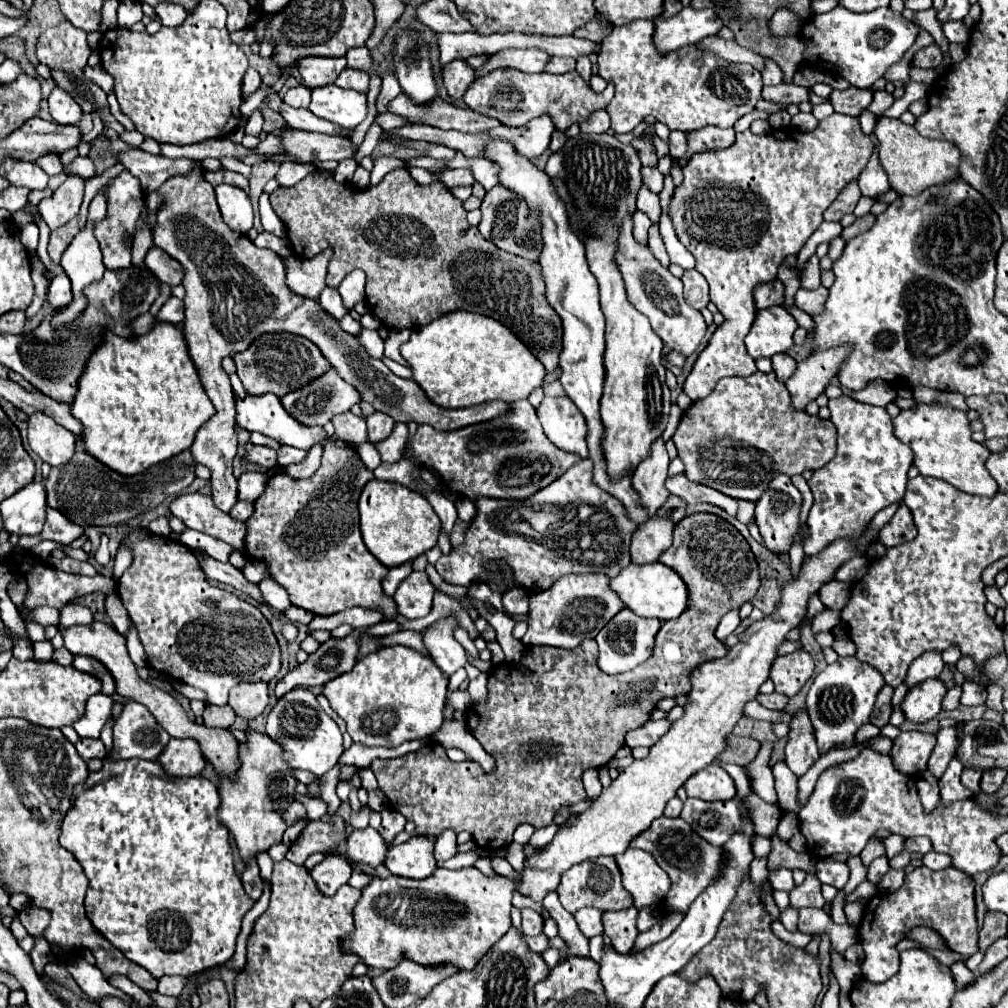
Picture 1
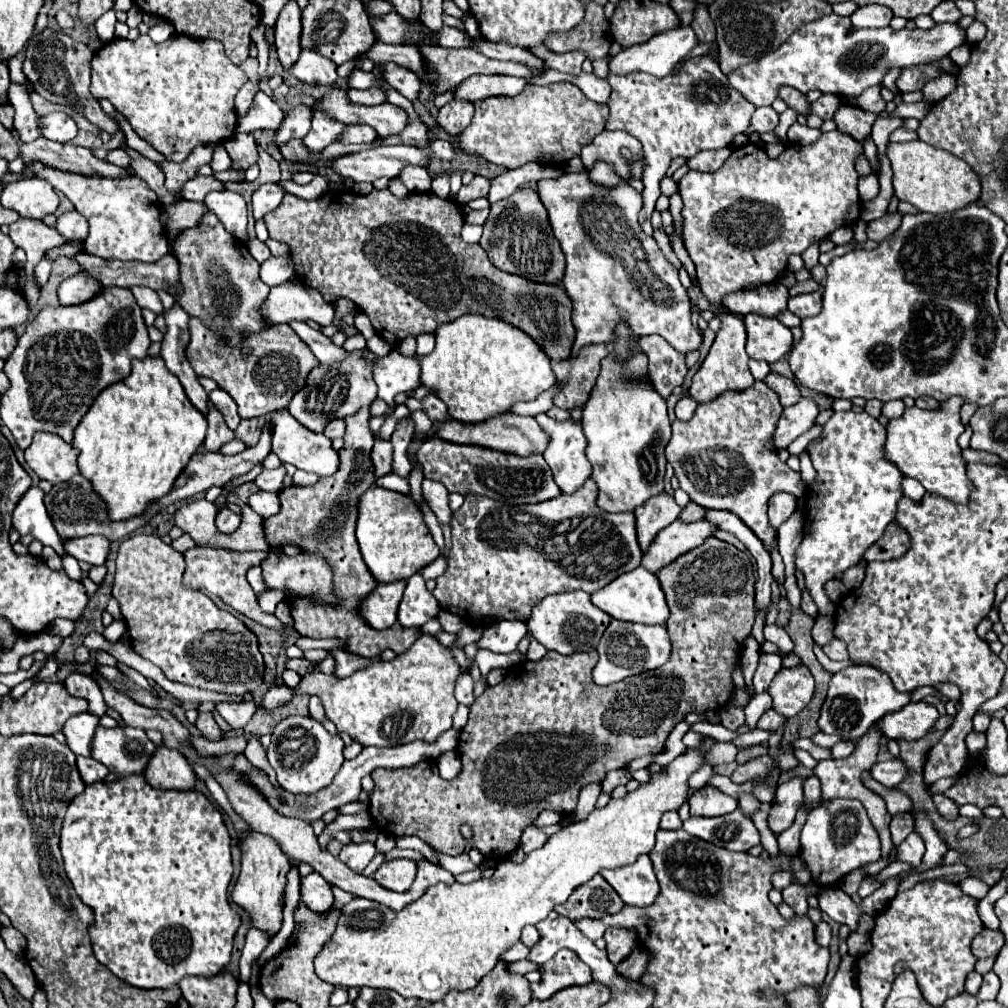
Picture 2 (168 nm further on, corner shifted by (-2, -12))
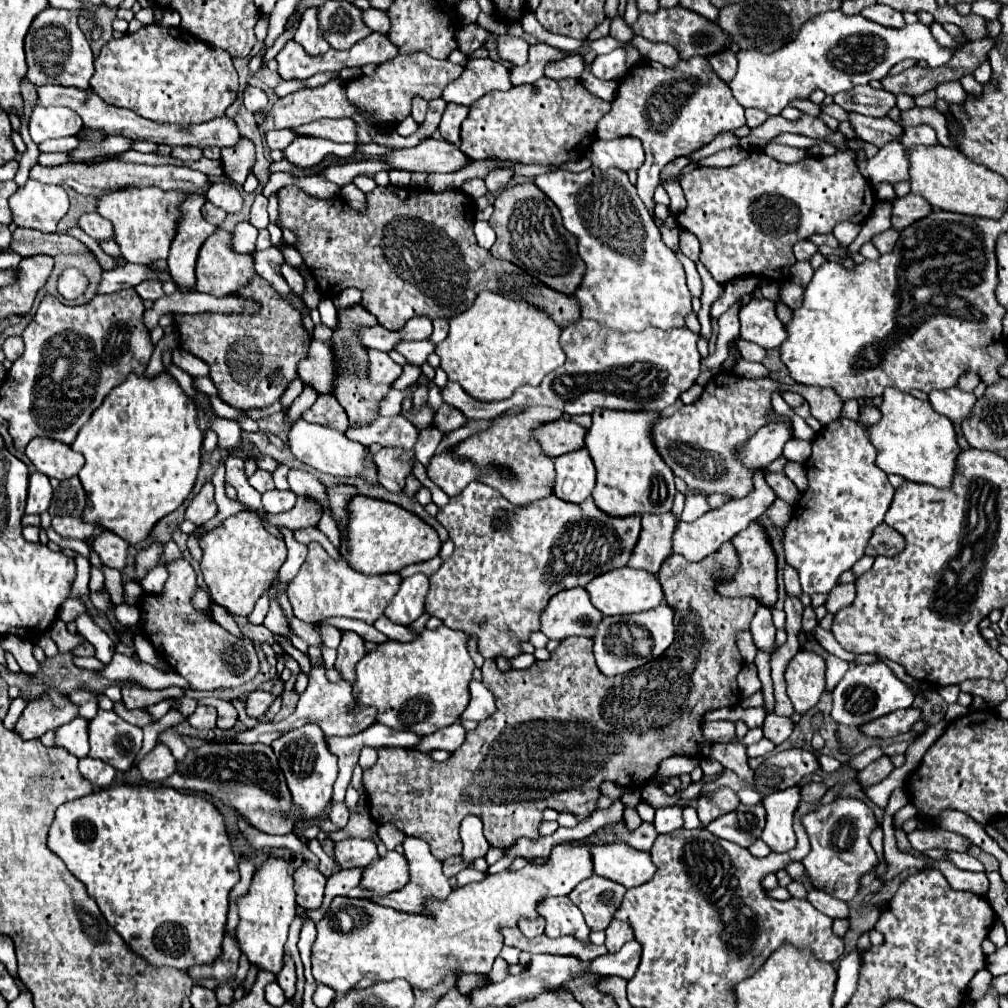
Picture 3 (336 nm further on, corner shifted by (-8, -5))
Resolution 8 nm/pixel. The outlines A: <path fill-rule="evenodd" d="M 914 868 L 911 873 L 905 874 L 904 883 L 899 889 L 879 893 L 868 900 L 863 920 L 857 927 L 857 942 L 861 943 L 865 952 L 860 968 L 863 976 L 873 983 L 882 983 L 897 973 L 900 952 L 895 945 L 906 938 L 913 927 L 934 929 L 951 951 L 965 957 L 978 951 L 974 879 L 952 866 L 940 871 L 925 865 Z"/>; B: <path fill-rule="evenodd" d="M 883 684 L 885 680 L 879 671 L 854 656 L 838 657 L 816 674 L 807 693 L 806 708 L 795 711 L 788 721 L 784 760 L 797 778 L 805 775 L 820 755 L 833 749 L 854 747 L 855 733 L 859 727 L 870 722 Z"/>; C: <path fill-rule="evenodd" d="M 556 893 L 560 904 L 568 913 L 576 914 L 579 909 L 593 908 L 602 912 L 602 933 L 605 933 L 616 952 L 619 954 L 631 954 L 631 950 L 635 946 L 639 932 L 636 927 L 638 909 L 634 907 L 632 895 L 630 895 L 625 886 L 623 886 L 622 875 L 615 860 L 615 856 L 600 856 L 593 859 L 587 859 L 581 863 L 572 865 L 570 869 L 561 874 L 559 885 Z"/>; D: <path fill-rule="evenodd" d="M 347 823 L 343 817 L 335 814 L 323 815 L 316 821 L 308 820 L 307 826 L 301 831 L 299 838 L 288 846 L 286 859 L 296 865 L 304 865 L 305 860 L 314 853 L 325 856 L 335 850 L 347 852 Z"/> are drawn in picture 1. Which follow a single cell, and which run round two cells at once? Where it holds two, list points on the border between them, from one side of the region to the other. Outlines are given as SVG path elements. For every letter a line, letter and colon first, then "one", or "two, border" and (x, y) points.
A: one
B: two, border (806, 707), (807, 716), (813, 727), (815, 743), (820, 754)
C: two, border (633, 906), (617, 910), (602, 912)
D: one

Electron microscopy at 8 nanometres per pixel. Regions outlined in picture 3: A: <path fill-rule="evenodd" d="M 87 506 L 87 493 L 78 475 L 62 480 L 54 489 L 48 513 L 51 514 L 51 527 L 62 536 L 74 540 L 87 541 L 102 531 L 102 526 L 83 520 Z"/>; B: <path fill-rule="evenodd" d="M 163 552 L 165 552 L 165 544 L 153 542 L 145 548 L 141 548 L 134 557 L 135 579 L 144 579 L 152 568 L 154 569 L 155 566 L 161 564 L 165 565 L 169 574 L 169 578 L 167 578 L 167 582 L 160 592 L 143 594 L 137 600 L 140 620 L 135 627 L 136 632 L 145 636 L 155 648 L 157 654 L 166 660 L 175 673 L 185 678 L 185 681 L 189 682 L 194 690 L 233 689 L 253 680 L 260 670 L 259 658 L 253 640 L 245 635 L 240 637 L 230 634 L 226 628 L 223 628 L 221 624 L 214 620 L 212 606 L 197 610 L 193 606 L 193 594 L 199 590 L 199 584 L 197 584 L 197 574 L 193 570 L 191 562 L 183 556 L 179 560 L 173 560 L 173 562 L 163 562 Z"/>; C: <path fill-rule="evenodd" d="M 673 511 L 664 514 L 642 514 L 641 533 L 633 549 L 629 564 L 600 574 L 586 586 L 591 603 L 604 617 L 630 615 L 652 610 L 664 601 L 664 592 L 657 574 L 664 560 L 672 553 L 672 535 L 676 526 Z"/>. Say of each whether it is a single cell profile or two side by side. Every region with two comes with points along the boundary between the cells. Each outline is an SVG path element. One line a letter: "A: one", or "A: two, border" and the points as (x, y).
A: one
B: one
C: two, border (628, 565), (646, 569), (655, 575)

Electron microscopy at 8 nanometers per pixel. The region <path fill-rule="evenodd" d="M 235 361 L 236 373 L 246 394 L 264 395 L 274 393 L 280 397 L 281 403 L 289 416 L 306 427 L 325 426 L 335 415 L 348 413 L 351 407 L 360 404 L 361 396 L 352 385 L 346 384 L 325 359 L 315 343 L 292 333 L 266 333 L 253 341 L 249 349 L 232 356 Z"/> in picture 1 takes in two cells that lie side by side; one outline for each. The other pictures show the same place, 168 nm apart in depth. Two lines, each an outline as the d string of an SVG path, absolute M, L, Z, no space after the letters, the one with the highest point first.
M266 333L253 341L249 349L232 356L236 373L246 394L264 395L274 393L276 397L301 389L331 370L331 364L325 359L315 343L292 333Z
M334 369L327 371L322 377L315 379L312 383L308 383L301 389L289 392L284 397L280 397L281 403L289 416L298 423L302 423L306 427L325 426L327 422L335 415L348 413L351 407L360 404L361 396L352 385L346 384Z

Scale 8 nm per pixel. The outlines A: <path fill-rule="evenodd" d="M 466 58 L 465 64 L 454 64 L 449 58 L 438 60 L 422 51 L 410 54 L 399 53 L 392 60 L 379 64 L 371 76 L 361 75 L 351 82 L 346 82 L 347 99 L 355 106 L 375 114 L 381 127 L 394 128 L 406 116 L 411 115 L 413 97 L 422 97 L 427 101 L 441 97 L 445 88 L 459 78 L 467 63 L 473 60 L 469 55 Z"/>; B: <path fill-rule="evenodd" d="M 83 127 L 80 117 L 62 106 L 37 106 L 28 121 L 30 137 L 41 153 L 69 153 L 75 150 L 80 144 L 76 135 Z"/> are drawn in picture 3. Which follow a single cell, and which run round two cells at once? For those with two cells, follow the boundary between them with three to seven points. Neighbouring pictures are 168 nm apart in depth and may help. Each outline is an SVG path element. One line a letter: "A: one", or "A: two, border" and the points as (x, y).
A: one
B: two, border (75, 136), (47, 138), (38, 145)

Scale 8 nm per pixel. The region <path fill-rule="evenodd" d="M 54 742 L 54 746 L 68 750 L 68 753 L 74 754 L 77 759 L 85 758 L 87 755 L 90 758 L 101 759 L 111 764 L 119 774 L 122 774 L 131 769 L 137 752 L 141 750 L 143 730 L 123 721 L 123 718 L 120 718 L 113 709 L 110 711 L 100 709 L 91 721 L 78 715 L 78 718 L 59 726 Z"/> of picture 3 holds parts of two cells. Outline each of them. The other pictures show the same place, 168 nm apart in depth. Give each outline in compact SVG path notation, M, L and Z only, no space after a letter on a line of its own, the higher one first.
M100 709L88 721L88 741L90 758L108 762L122 774L131 769L137 752L141 750L143 730L123 721L113 709Z
M78 715L78 718L59 726L56 730L54 742L54 746L68 750L68 753L74 754L77 759L85 758L90 751L88 719Z

